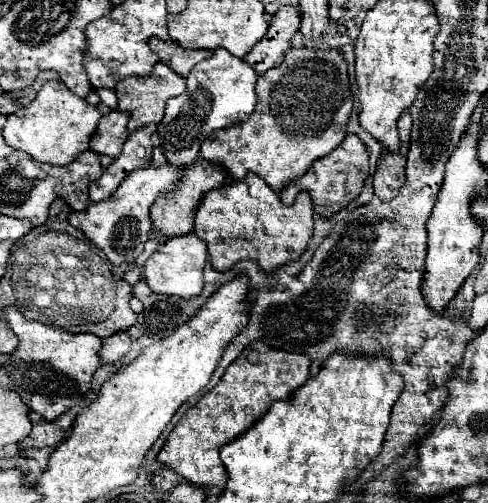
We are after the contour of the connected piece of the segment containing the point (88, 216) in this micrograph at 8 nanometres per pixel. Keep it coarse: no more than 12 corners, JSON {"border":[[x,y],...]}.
{"border":[[138,168],[104,202],[72,212],[114,266],[134,264],[150,206],[184,168]]}

